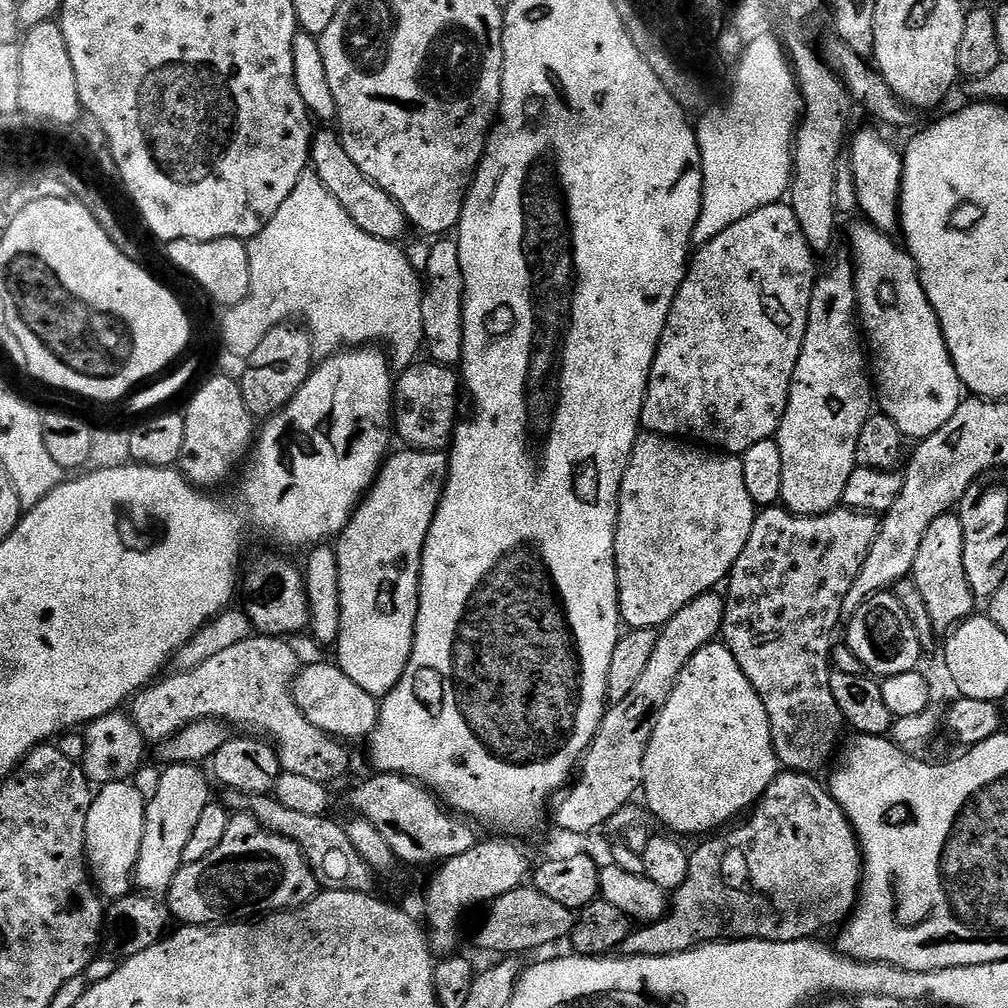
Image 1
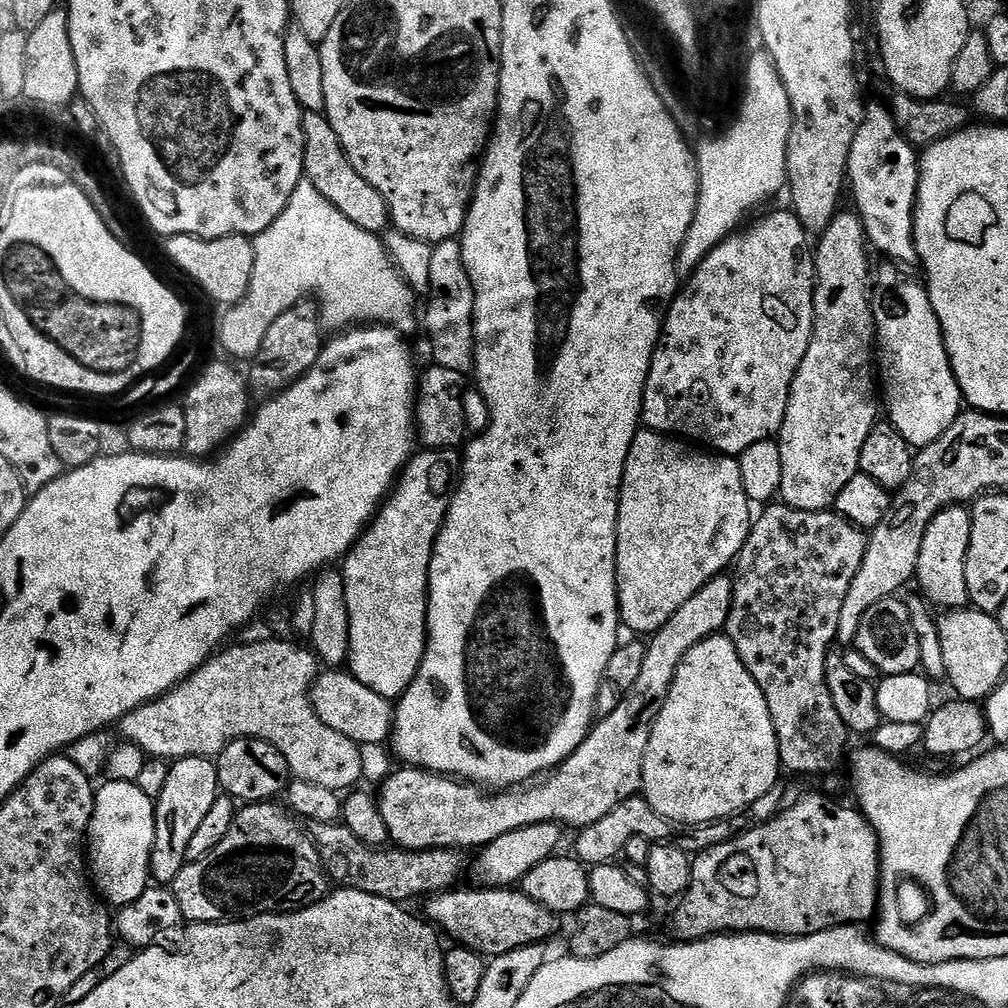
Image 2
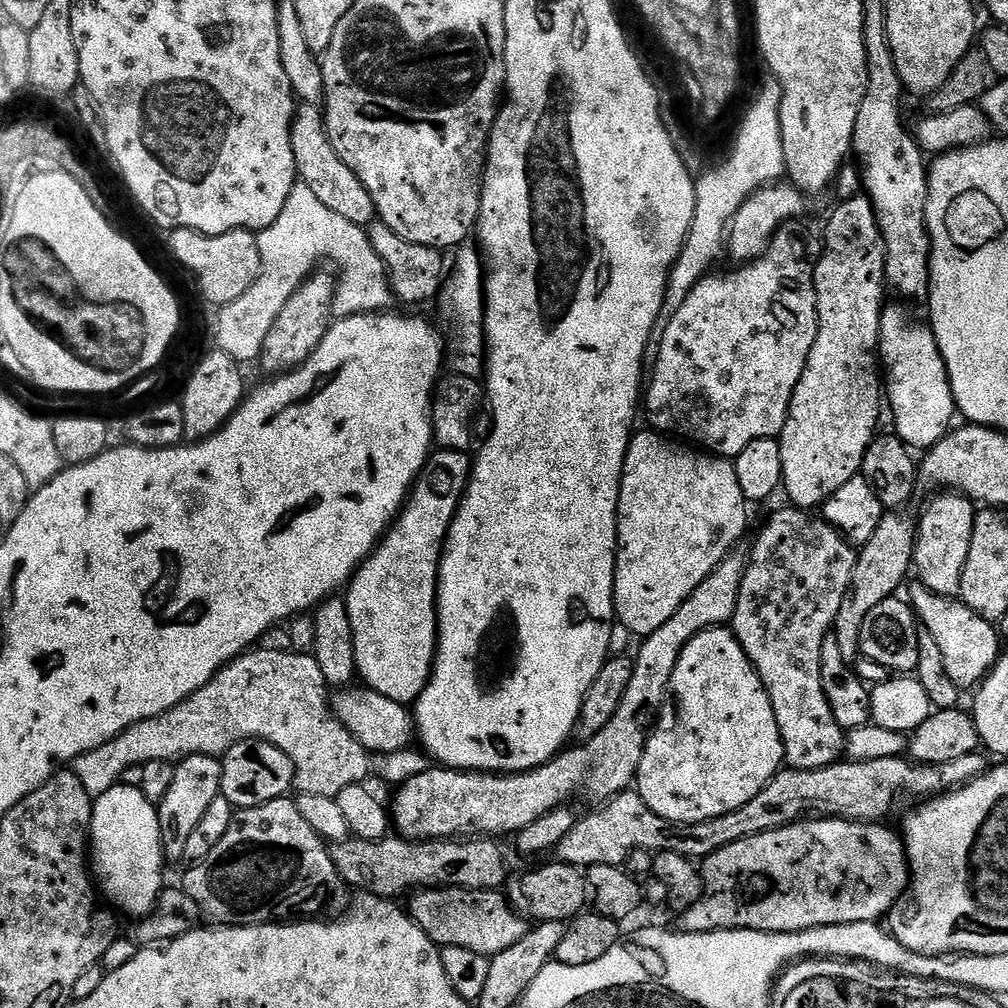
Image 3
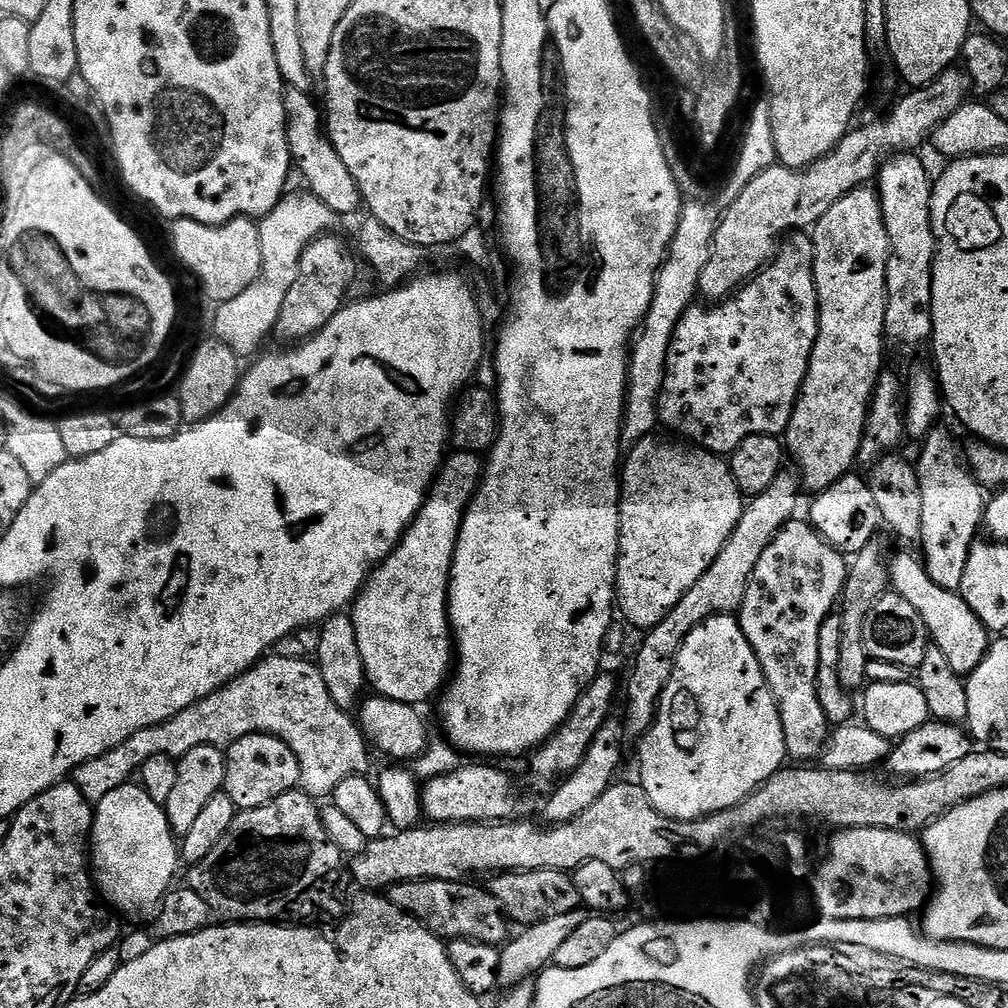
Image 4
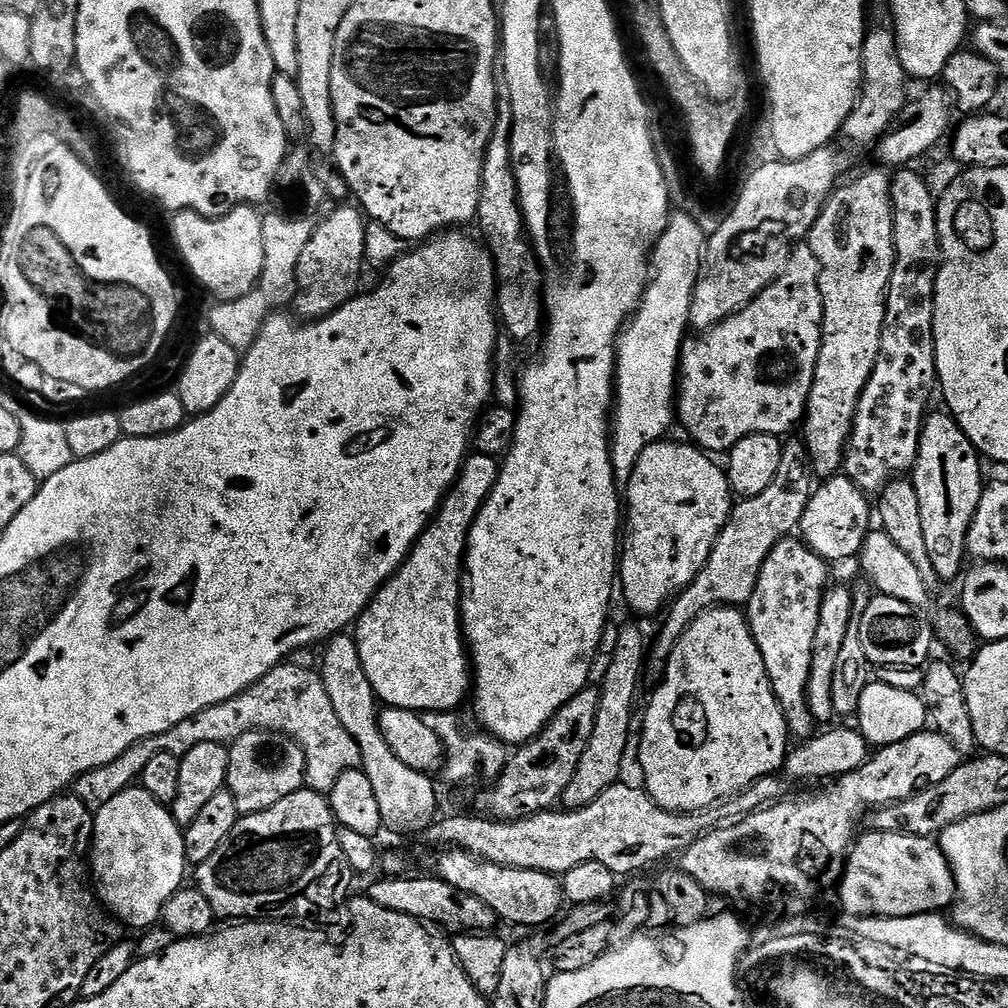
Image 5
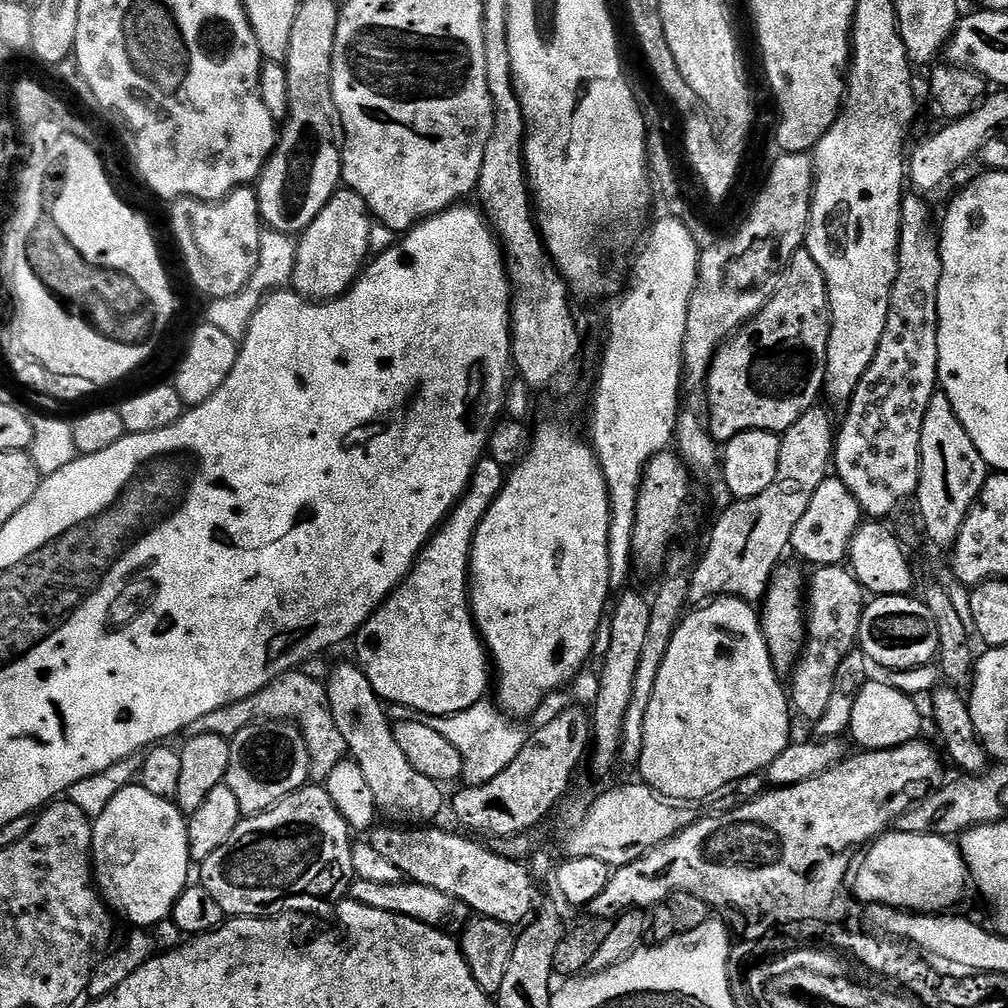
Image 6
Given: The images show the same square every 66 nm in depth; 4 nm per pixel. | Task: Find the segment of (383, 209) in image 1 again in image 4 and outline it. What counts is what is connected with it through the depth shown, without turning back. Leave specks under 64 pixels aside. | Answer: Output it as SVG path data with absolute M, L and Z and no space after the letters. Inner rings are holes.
M288 88L284 93L287 116L287 138L291 146L292 159L298 163L307 184L307 189L337 217L344 218L361 209L363 200L353 175L347 170L332 144L323 132L321 109L312 102L308 92Z

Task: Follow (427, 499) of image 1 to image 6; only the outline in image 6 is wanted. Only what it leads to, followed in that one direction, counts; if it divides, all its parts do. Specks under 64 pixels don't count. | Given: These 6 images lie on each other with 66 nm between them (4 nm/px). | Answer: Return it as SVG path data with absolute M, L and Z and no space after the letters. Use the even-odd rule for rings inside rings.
M491 458L478 462L464 497L456 503L451 515L433 533L408 577L389 594L380 609L356 633L355 659L369 679L370 686L374 686L374 690L380 695L381 701L389 705L401 704L404 708L413 708L416 711L413 713L424 716L453 716L489 695L490 656L472 620L470 569L476 531L478 526L482 526L482 518L486 518L486 510L494 506L494 498L502 494L505 479L506 468L498 462Z

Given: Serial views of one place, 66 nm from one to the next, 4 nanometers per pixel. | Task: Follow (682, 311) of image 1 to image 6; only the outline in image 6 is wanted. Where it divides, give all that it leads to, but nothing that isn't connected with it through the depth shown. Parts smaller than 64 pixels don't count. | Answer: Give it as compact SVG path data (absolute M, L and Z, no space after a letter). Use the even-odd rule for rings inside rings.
M807 247L799 248L770 302L766 302L759 314L716 351L706 381L708 433L718 442L733 440L738 434L752 430L783 434L798 422L798 418L802 418L802 414L817 407L819 400L816 399L821 399L826 378L829 323L828 287L824 275L822 270L818 270L818 262L814 262Z

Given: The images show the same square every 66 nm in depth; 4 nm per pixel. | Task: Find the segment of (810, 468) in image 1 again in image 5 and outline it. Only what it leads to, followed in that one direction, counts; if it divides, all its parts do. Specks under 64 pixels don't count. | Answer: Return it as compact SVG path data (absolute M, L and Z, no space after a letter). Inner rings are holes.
M887 171L884 172L864 172L852 181L849 179L841 183L824 203L820 217L816 219L812 231L806 237L814 258L820 263L824 325L818 366L814 370L814 386L810 390L808 410L802 421L802 443L808 450L811 471L820 478L834 476L841 471L844 448L848 445L852 433L858 398L862 398L862 390L874 370L874 362L880 349L884 301L888 298L888 283L896 261L896 247L892 237L892 199L888 193L890 176Z

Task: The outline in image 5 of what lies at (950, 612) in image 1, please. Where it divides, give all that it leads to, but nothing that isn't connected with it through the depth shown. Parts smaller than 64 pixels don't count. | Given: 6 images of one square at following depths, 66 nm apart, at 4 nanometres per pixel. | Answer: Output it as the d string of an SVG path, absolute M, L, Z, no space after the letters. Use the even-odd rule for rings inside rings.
M947 411L934 412L925 419L924 429L920 431L920 445L916 463L912 465L910 481L918 494L922 533L926 538L931 565L941 581L948 582L965 571L968 531L986 484L980 481L982 457L970 438L966 438L956 419Z

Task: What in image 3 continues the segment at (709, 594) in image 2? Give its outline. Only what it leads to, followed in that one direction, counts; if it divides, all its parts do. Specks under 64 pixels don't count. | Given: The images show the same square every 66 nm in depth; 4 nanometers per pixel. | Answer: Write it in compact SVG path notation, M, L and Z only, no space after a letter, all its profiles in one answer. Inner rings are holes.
M729 554L726 559L710 574L710 578L706 578L706 582L702 582L702 586L698 586L698 590L694 590L694 594L690 594L690 598L686 598L686 602L682 602L682 606L678 606L678 610L674 610L666 623L658 626L658 630L654 630L654 634L643 637L639 641L640 649L637 650L636 656L632 660L632 677L630 684L626 686L626 694L622 694L622 702L618 706L618 710L614 714L614 718L610 718L610 722L606 722L606 726L597 736L591 740L583 741L579 746L581 748L569 747L560 753L559 756L543 764L542 767L531 772L513 772L511 774L497 774L494 772L469 772L458 768L449 768L447 766L429 766L422 774L414 774L414 778L410 778L406 783L399 785L395 789L396 801L390 804L390 820L401 837L406 840L451 840L453 838L505 838L511 837L513 834L519 834L522 830L526 830L526 826L530 826L530 822L538 822L538 818L542 818L542 814L550 814L550 810L555 808L563 808L576 796L576 792L584 792L584 796L588 800L596 800L595 802L607 802L620 792L627 792L633 787L636 771L642 762L642 754L644 753L644 743L648 741L650 729L653 727L654 721L659 717L660 710L664 706L666 693L668 691L668 683L670 682L670 674L674 674L674 666L678 662L678 658L682 654L682 650L694 639L698 634L702 634L707 628L719 628L721 626L731 625L734 618L734 610L738 606L738 594L742 586L742 578L744 577L744 566L746 563L743 555Z

